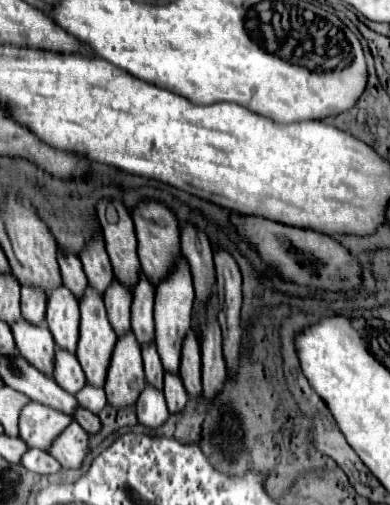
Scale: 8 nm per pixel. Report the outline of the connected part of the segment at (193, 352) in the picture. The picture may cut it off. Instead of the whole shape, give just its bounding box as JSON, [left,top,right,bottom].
[179,332,201,398]

